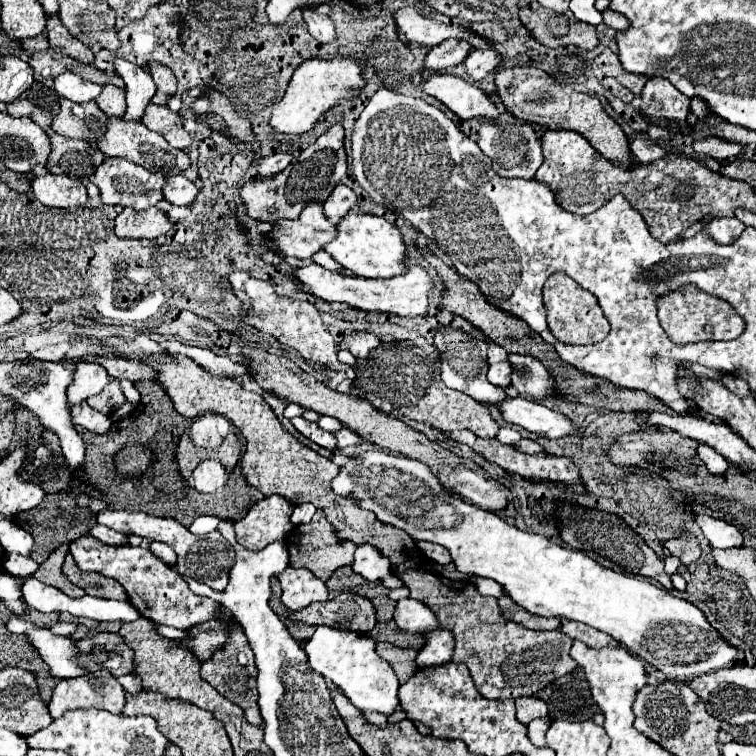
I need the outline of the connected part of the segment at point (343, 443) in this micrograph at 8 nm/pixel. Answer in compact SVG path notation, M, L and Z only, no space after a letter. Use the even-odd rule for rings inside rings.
M340 429L340 431L334 433L334 437L336 437L336 447L338 449L344 449L344 447L350 447L350 445L362 443L362 439L356 433L350 433L350 429Z

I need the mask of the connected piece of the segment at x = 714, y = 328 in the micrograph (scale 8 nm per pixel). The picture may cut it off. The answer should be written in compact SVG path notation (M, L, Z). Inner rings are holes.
M684 285L666 295L658 297L658 319L674 343L698 343L698 341L718 341L718 339L736 339L744 333L746 321L734 311L734 307L714 295L700 291L694 285Z

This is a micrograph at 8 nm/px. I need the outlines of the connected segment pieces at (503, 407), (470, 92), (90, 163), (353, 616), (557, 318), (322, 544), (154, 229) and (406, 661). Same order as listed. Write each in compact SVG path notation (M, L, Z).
M504 397L498 405L498 411L506 423L518 425L530 433L536 433L546 439L560 439L574 433L574 423L536 401L524 397Z
M432 73L424 83L424 91L442 101L460 119L472 117L482 117L490 121L498 119L498 109L488 99L488 95L476 85L464 81L462 77Z
M54 133L50 135L50 147L52 151L48 155L46 169L50 173L64 173L72 179L90 177L104 161L102 151L82 139L70 139Z
M340 593L336 599L326 603L314 603L306 609L290 613L294 623L306 625L328 625L334 629L368 633L376 625L376 613L368 599L354 593Z
M554 273L548 277L548 281L544 283L544 307L546 307L546 321L548 327L552 331L552 335L560 341L560 343L568 343L568 345L592 345L592 343L600 343L606 339L606 335L610 333L610 323L604 317L596 297L582 289L574 279L570 279L564 273Z
M318 511L310 523L294 527L290 531L288 541L286 541L286 547L290 553L290 565L292 567L306 567L322 581L328 581L336 569L350 565L354 551L356 551L356 545L350 545L350 541L338 541L338 537L334 537L332 525L328 525L322 511Z
M126 207L118 217L116 217L116 235L126 237L126 239L154 239L162 233L168 233L172 229L172 223L164 211L158 207L152 209L130 209Z
M378 643L376 649L378 649L378 655L388 659L388 663L394 667L400 683L406 683L412 677L412 673L416 671L416 661L414 661L416 651L414 649L400 649L390 643Z

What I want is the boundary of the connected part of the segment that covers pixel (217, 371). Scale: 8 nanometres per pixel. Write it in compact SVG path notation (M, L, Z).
M164 341L160 347L168 353L182 353L194 359L198 365L202 365L208 373L212 375L222 375L222 377L232 377L232 375L246 375L246 365L234 363L228 357L218 357L208 349L192 347L192 345L182 345L178 341Z

